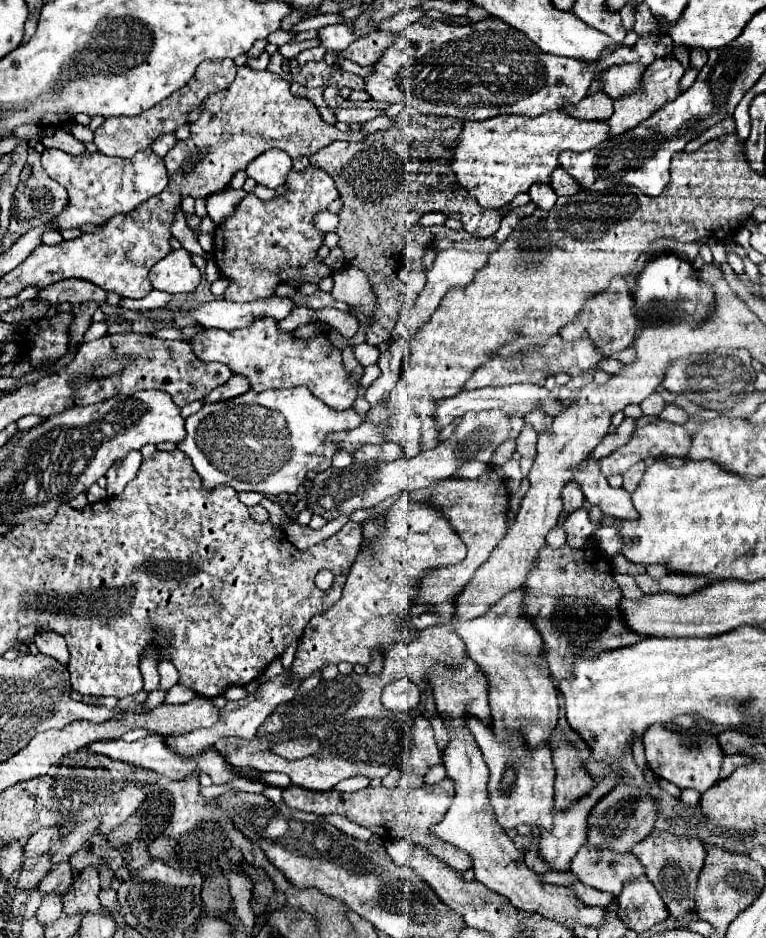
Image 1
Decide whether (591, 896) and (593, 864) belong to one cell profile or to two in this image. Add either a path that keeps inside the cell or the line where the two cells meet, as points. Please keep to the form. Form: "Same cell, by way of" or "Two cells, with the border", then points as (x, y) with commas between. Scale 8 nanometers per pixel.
Two cells, with the border (578, 881), (582, 882), (582, 884), (587, 884), (592, 888), (596, 888), (596, 890), (603, 890), (604, 892), (612, 893), (616, 898)

